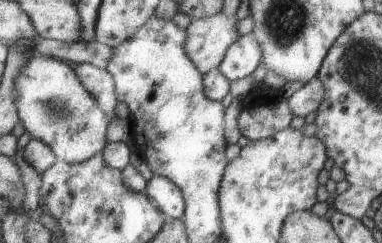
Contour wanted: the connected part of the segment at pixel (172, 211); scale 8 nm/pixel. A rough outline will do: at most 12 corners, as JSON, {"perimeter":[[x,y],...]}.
{"perimeter":[[153,175],[144,189],[168,219],[182,220],[186,201],[168,177]]}

